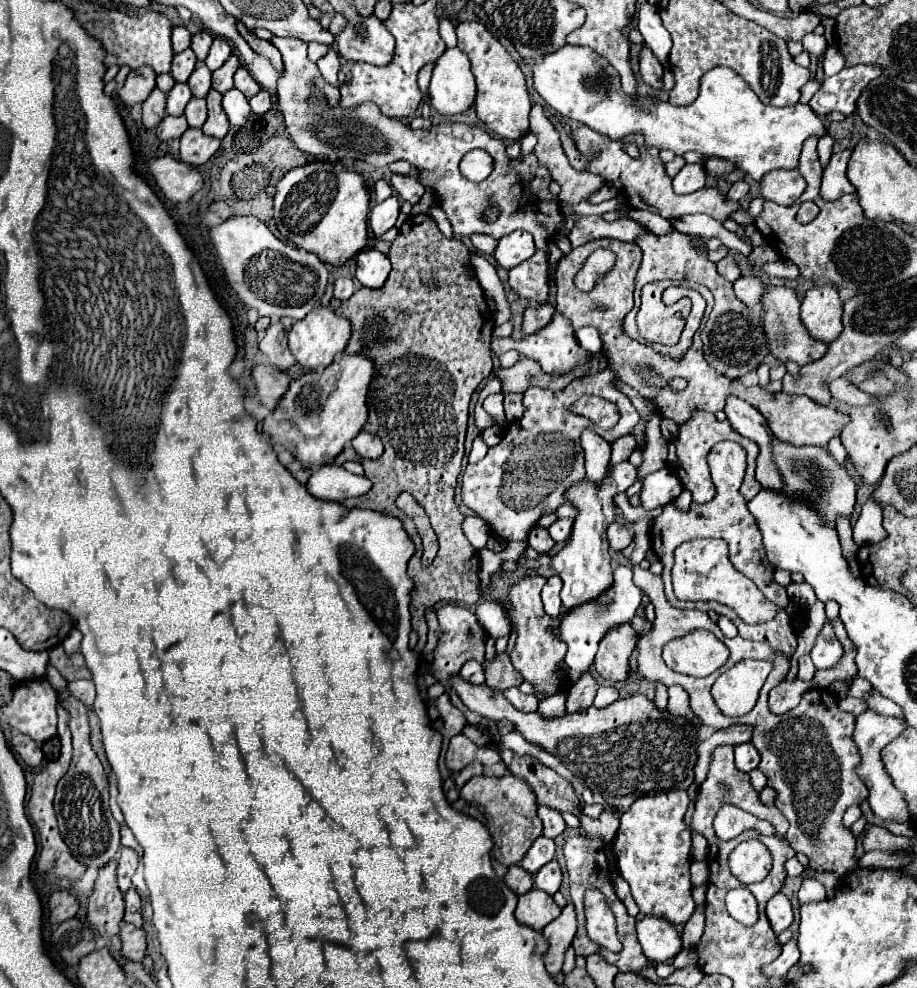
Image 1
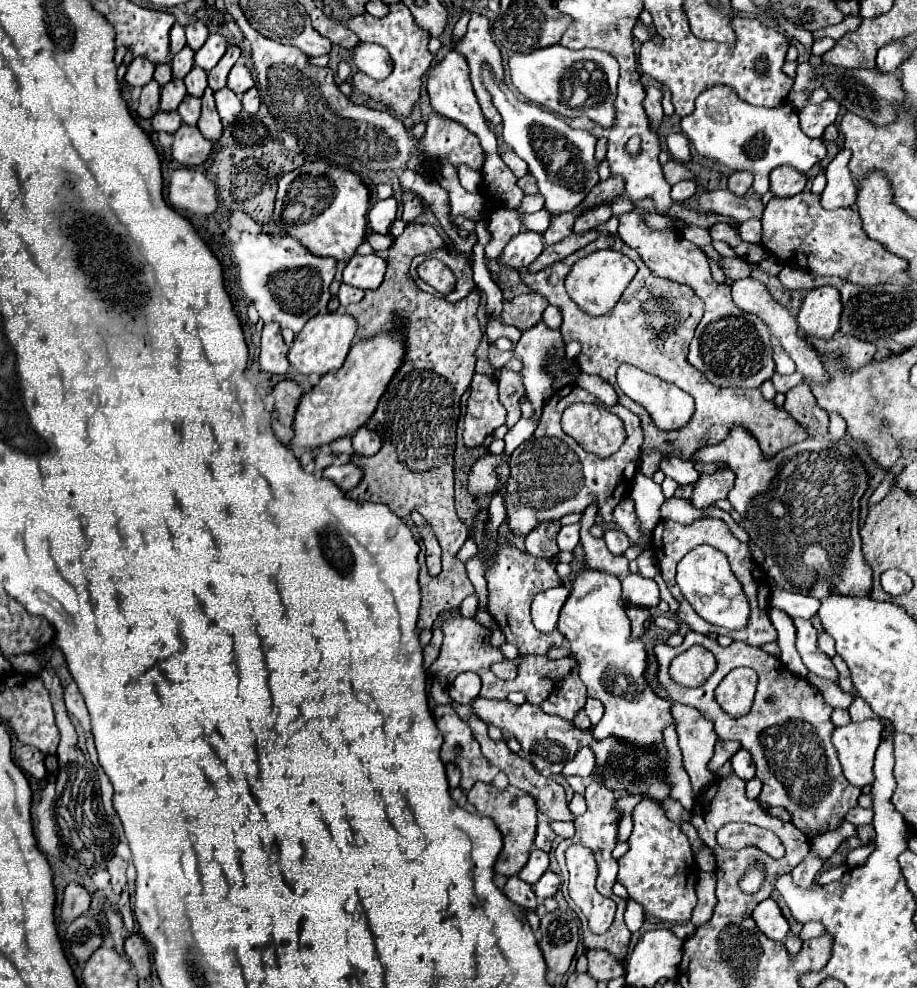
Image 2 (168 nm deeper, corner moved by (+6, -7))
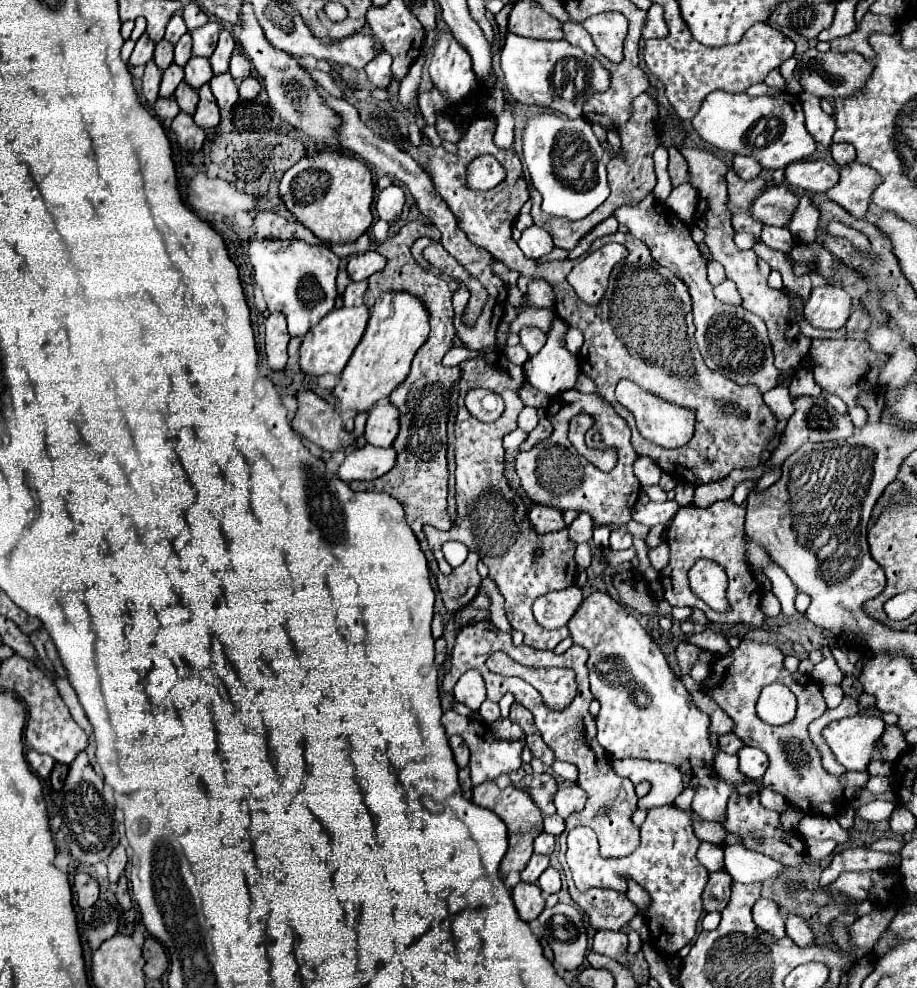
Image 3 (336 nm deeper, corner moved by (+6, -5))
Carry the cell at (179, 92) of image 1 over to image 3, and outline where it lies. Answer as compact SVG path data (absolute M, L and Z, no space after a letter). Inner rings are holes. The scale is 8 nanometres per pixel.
M171 64L171 66L163 72L159 96L171 96L171 94L175 92L175 88L179 86L181 80L183 80L183 68L179 68L177 64Z

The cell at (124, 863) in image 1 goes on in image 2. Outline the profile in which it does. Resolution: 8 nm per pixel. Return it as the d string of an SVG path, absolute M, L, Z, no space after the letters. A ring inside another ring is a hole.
M113 856L107 864L107 870L111 874L111 884L113 884L113 892L115 894L121 894L123 886L127 884L127 878L125 878L125 870L127 870L127 864L123 858L119 856Z

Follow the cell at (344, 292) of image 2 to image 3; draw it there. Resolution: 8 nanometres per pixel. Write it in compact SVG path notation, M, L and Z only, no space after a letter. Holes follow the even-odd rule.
M363 280L363 282L351 282L347 286L347 290L343 292L345 306L357 306L357 304L361 304L365 290L367 290L367 280Z

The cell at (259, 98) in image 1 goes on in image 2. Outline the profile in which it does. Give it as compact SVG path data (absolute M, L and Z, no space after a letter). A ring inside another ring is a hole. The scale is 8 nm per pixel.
M251 88L251 90L247 90L247 92L243 94L243 110L245 110L247 114L251 114L251 116L257 114L259 104L261 104L261 100L259 100L257 88Z

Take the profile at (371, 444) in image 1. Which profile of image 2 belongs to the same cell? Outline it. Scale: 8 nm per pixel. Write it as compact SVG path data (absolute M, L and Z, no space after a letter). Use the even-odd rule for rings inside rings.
M365 426L353 434L353 450L359 456L373 456L381 448L381 438L377 432L367 430Z

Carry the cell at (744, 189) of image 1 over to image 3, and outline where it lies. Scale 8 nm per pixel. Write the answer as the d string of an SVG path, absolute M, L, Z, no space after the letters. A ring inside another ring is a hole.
M739 154L733 156L733 168L743 180L751 180L759 176L759 172L763 170L761 164L753 156L739 156Z

